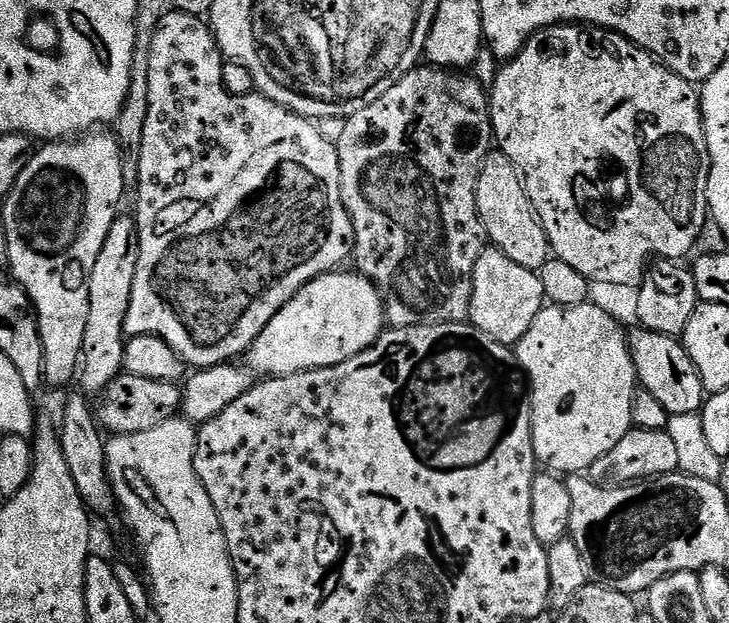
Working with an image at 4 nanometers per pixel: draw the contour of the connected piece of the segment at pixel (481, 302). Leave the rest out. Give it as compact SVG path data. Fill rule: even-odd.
M485 247L474 266L474 286L468 315L474 327L490 334L490 338L498 342L515 346L520 343L526 330L530 330L530 322L538 318L545 304L546 297L537 273L526 270L526 266L518 266L518 262L510 262L510 258L506 258L499 248Z

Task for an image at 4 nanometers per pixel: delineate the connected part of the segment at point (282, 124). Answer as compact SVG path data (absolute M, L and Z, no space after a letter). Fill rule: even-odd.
M175 10L164 13L158 22L158 30L154 30L154 42L150 42L150 110L146 110L142 158L138 162L138 186L134 201L140 253L138 274L134 274L130 310L124 323L125 337L162 338L185 365L196 370L227 364L243 357L258 338L258 334L266 330L270 318L274 318L274 314L278 314L278 310L282 310L282 306L286 306L286 302L290 302L290 298L294 298L302 286L327 272L339 269L343 265L340 263L347 256L349 259L353 255L356 243L352 219L342 202L336 145L322 138L322 134L316 129L316 121L291 112L286 106L261 96L257 91L245 96L230 94L222 82L225 59L207 19Z

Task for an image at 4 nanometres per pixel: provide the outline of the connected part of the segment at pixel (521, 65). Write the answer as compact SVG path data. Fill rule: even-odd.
M579 22L575 24L556 24L552 28L543 28L542 31L536 32L527 40L518 55L512 57L501 67L496 80L490 86L490 111L492 113L492 134L495 143L498 145L499 151L504 152L506 158L510 158L510 162L514 162L514 166L520 171L520 176L524 180L524 189L530 198L532 208L536 211L536 217L540 219L540 225L544 227L544 233L548 235L548 247L555 259L566 262L566 266L574 266L574 270L578 270L578 274L582 274L590 282L614 282L615 285L639 286L644 282L646 265L649 263L648 255L651 252L656 255L656 258L680 262L685 259L683 256L687 252L691 253L695 249L698 234L702 231L704 223L710 218L708 210L708 147L706 146L702 114L700 113L700 94L697 85L671 72L665 64L660 63L655 56L652 56L646 50L639 48L634 41L626 39L617 32L611 32L609 28L597 28ZM608 192L616 192L617 198L624 201L621 204L612 204L608 208Z

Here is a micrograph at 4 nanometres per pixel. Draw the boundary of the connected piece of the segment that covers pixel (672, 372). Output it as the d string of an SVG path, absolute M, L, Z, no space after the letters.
M648 329L638 330L631 335L629 344L635 362L639 385L658 400L672 414L699 412L706 399L700 375L683 343L675 337L658 334Z

